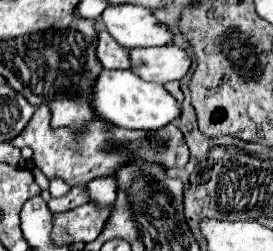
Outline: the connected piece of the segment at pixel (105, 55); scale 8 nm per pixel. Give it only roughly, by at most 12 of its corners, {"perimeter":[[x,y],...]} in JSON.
{"perimeter":[[98,30],[96,56],[108,70],[130,68],[128,50]]}

